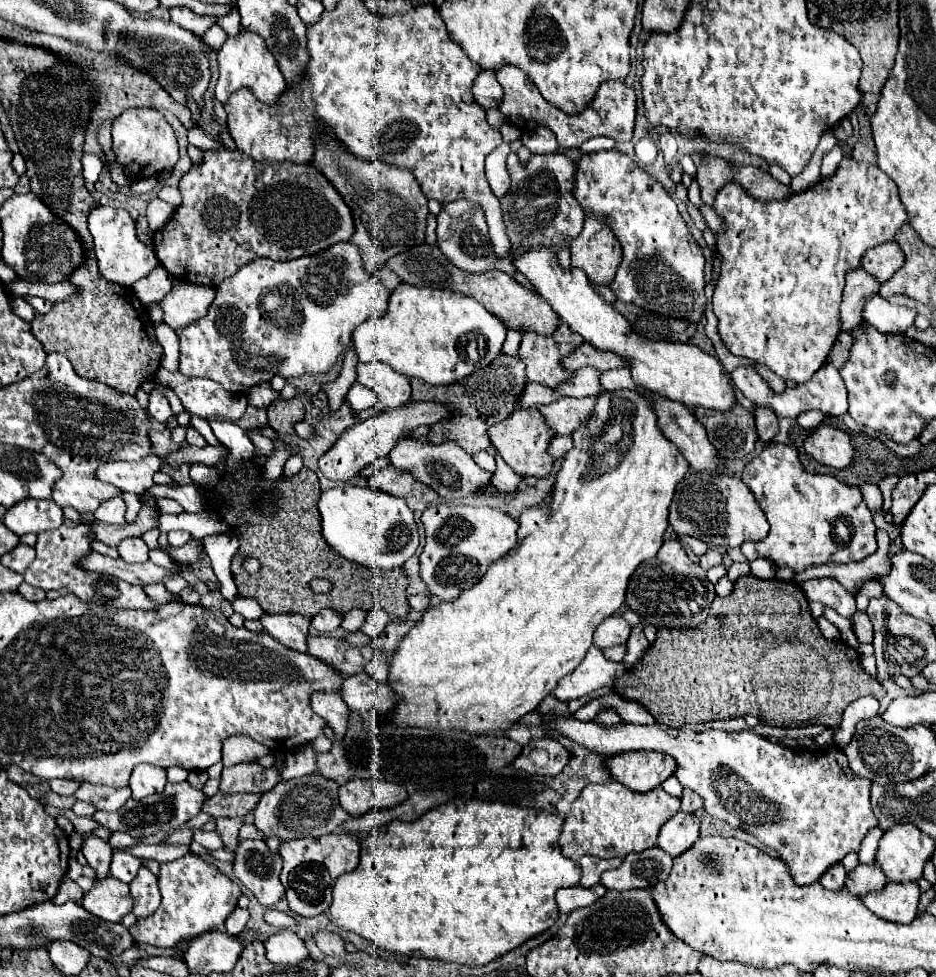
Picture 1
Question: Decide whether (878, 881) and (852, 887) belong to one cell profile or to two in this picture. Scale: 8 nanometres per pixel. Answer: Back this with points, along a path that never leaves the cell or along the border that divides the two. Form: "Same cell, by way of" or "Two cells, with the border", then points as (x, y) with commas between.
Same cell, by way of (863, 880)

